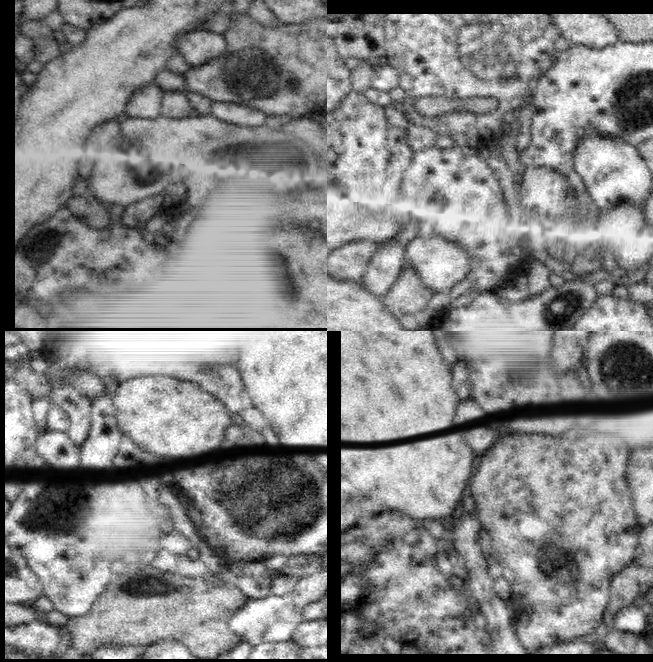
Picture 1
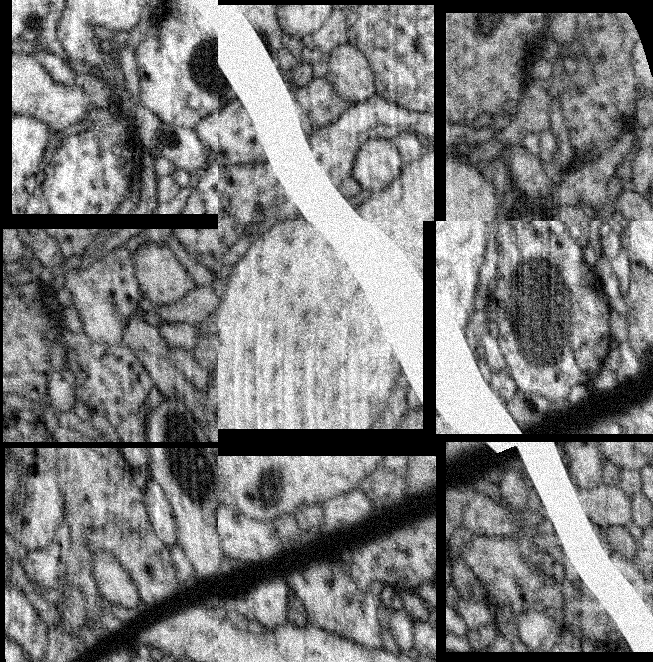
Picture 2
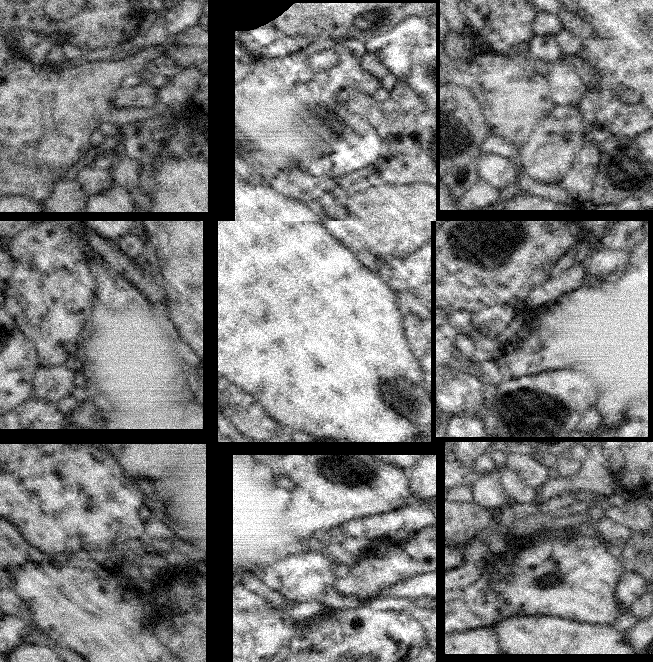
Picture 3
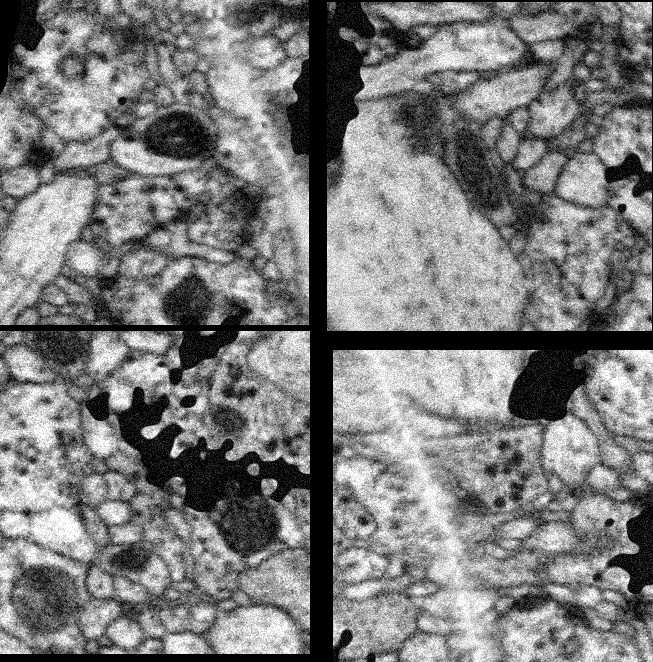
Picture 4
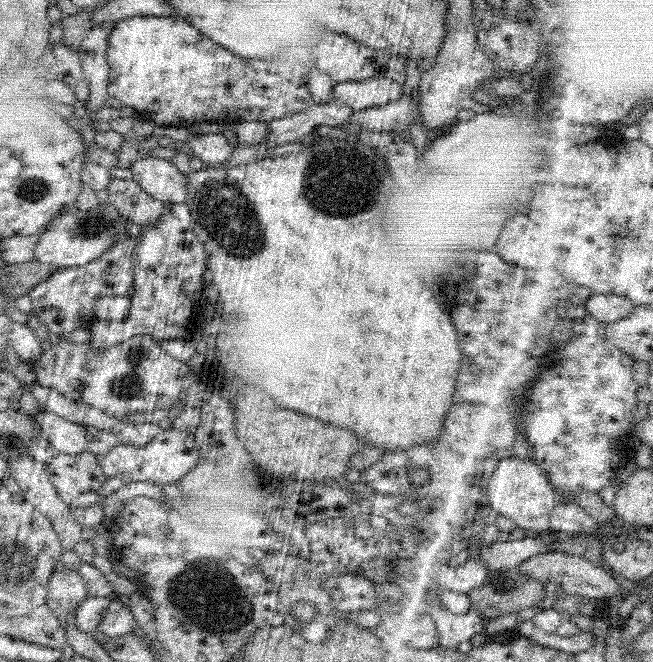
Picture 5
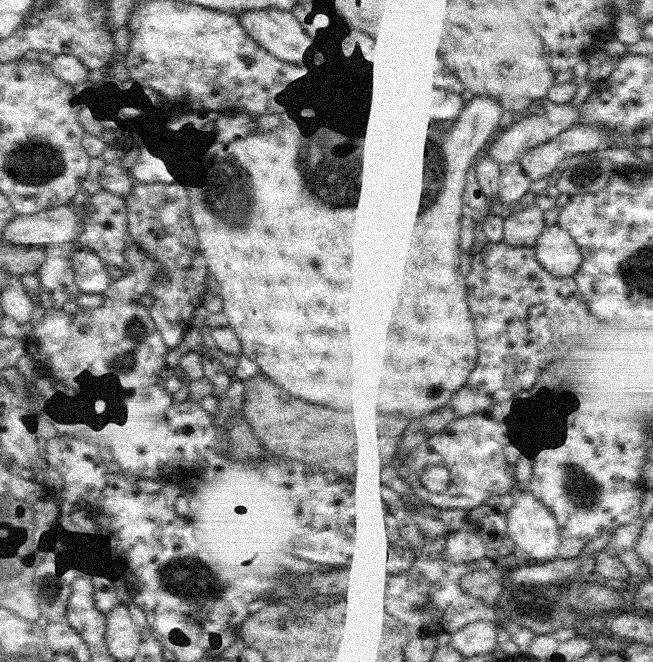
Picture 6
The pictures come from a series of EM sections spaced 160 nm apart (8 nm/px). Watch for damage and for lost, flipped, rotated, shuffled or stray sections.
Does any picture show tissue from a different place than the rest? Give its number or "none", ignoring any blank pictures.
none

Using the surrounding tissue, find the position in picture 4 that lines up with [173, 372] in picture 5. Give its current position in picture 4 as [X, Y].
[225, 289]

